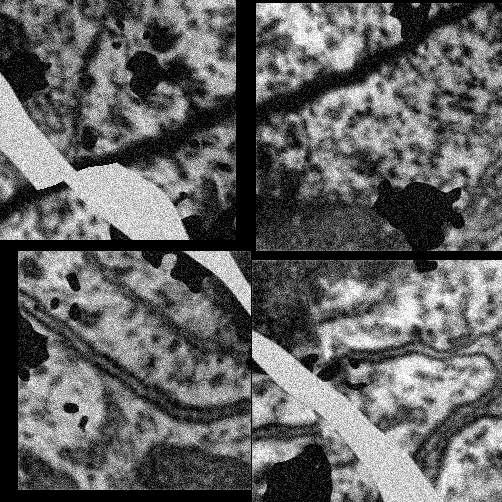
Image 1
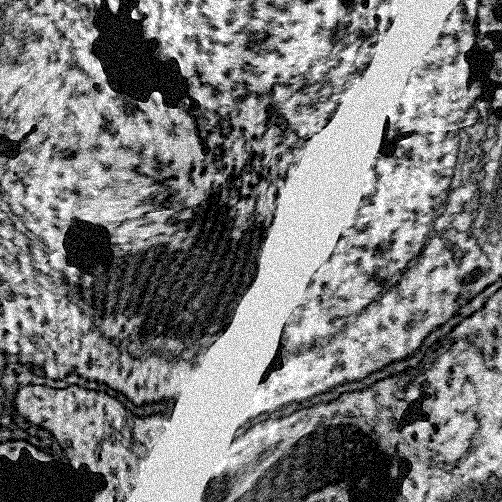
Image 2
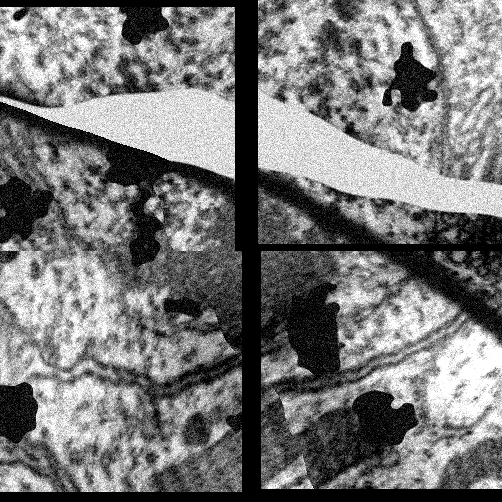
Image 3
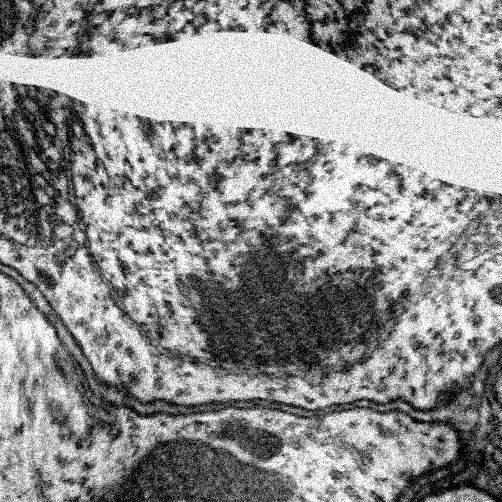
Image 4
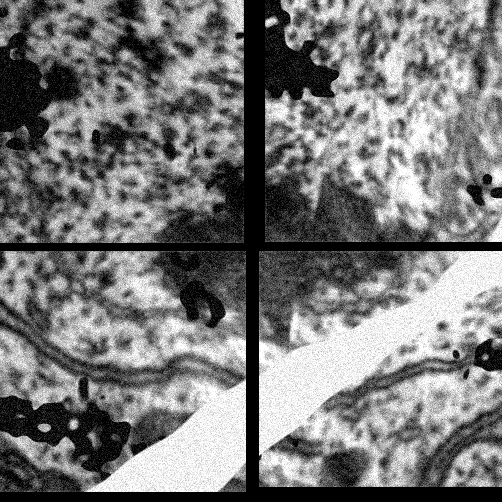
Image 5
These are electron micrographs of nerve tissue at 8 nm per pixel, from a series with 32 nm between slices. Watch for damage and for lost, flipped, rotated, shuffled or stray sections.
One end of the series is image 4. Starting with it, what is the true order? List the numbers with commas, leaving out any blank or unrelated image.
4, 2, 3, 1, 5

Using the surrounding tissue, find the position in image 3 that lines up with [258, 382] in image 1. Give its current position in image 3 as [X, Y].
[209, 325]

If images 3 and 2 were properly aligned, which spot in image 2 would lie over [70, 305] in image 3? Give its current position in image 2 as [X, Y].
[49, 339]

